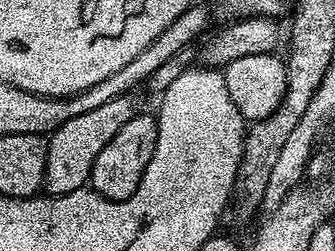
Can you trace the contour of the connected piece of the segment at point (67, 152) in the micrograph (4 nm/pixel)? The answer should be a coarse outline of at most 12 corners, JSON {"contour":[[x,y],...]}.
{"contour":[[126,94],[48,133],[43,188],[86,187],[103,146],[139,108]]}

